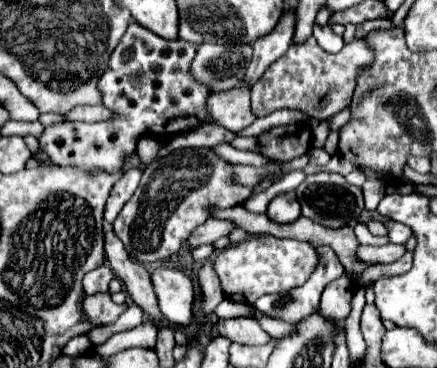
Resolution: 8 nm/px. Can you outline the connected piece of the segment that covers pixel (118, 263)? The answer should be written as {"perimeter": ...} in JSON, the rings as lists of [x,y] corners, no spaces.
{"perimeter":[[[111,230],[105,232],[105,254],[109,260],[109,266],[113,268],[115,276],[125,284],[127,294],[131,296],[131,300],[147,314],[153,318],[153,322],[161,322],[163,314],[159,312],[159,304],[157,304],[157,296],[151,284],[151,274],[145,270],[143,264],[133,262],[121,240],[115,238],[115,234]]]}

